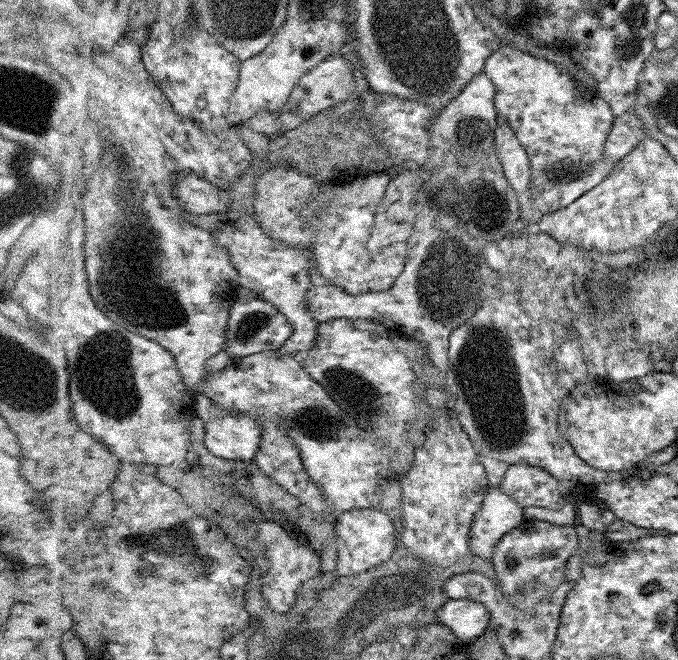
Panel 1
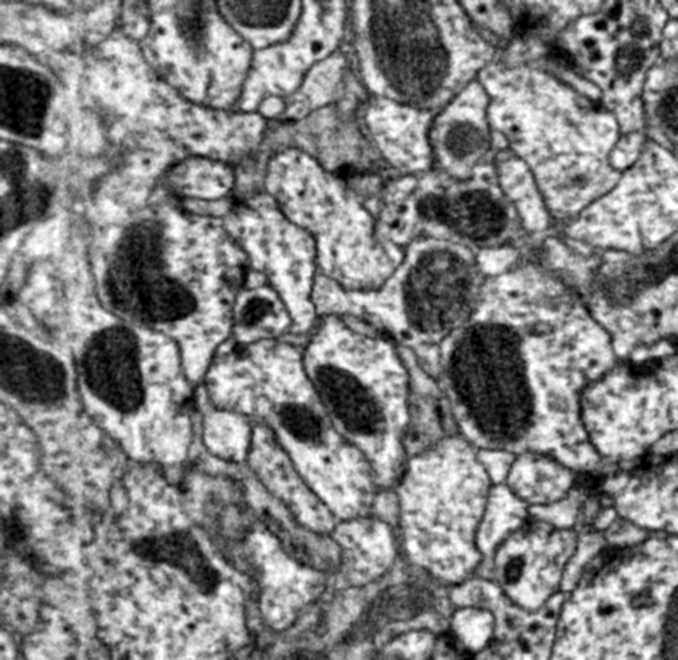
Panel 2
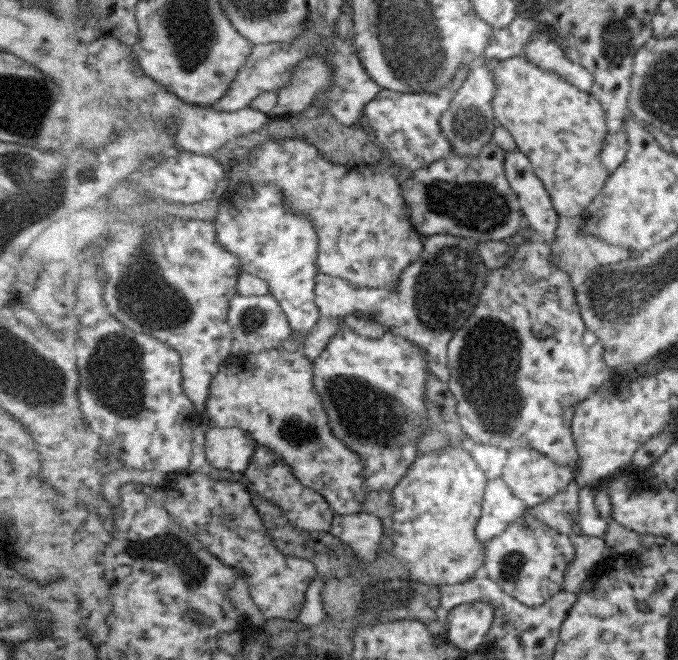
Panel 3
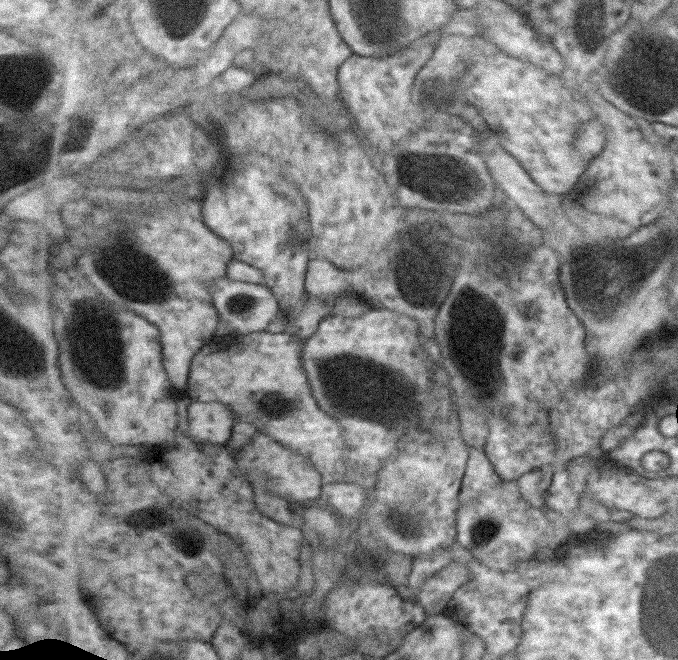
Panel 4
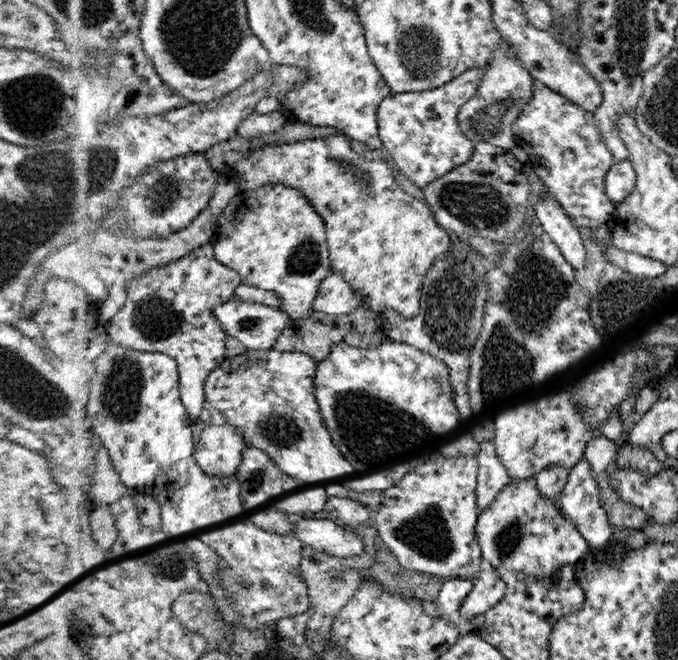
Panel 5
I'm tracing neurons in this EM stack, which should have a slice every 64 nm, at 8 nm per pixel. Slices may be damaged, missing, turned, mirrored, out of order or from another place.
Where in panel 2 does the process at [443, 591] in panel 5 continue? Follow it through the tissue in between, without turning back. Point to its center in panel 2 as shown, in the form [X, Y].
[526, 640]

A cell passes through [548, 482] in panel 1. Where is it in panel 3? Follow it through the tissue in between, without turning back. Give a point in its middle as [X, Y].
[532, 477]

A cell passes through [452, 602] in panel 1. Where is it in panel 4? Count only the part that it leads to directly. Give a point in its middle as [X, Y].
[435, 591]

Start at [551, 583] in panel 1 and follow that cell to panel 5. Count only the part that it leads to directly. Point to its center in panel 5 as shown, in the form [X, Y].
[519, 530]

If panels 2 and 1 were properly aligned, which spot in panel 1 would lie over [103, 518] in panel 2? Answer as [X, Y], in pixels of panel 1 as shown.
[84, 518]

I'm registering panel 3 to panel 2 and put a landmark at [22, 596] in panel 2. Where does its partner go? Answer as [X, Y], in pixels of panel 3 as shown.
[12, 598]

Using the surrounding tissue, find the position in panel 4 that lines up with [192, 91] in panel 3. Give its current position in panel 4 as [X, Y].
[182, 57]

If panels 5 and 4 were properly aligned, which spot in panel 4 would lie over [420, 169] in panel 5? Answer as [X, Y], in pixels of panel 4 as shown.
[382, 141]

